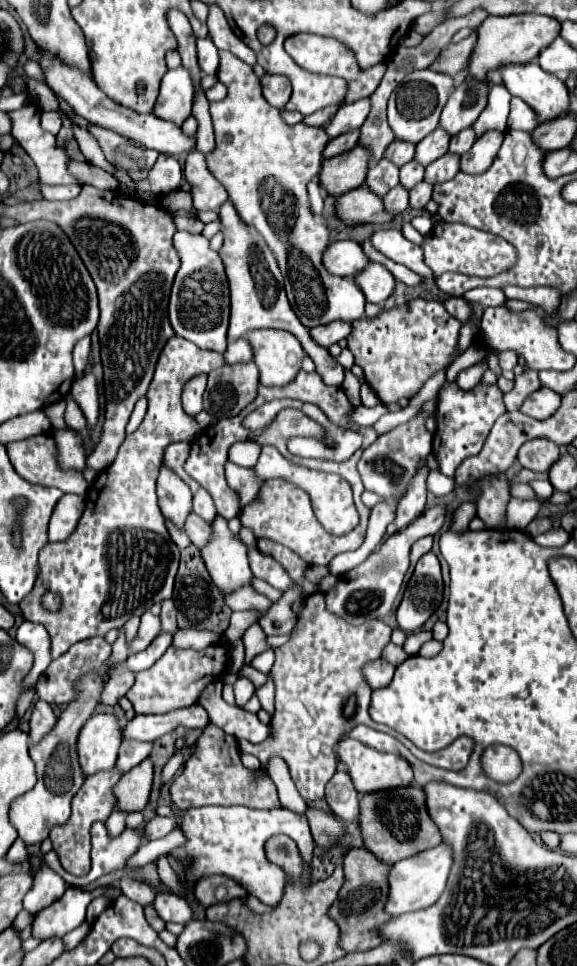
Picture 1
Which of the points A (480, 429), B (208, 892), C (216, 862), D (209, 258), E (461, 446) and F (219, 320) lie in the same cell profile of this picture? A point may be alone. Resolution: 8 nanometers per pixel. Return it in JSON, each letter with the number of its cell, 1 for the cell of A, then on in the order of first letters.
{"A":1,"B":2,"C":3,"D":4,"E":1,"F":4}

